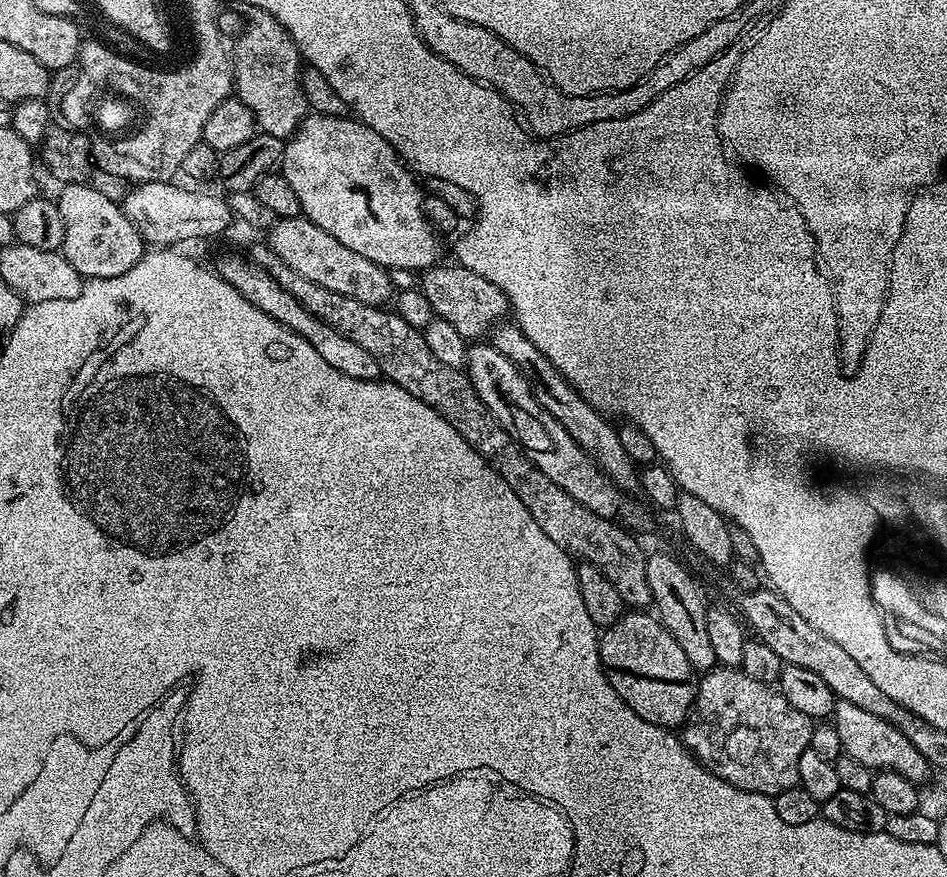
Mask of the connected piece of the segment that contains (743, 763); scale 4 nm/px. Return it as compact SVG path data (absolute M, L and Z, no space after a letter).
M716 666L699 677L696 689L696 703L682 725L682 743L701 766L710 770L718 778L750 790L775 798L782 790L790 790L800 783L798 778L798 758L813 743L814 721L799 710L794 710L786 702L779 690L762 681L748 677L740 668Z

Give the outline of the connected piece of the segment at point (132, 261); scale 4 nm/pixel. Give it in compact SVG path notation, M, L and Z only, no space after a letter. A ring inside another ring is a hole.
M66 184L59 190L56 203L63 220L60 252L74 266L74 270L85 279L97 280L118 277L137 264L146 251L146 245L117 201L81 184Z

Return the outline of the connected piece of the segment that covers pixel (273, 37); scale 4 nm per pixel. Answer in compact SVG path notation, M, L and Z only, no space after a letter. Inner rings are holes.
M253 8L250 15L252 21L236 40L236 52L234 48L234 92L256 115L260 132L287 141L296 135L300 123L310 112L300 81L302 57L294 38L282 26L282 22L274 18L274 14Z

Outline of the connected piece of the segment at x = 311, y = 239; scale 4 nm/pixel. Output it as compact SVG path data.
M303 215L277 219L267 229L266 236L267 247L286 266L290 266L295 276L306 278L326 290L376 306L381 303L380 296L386 295L393 287L385 269L370 262L370 258L362 258L362 254L354 254L354 250L342 246L338 238L326 234L326 230L314 226L314 222Z

